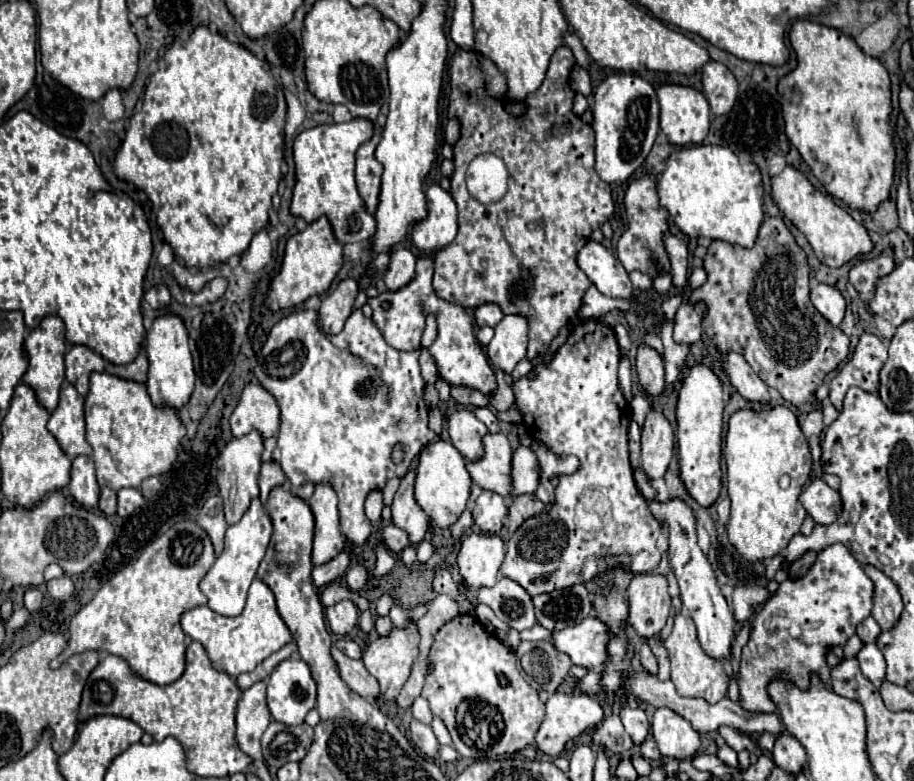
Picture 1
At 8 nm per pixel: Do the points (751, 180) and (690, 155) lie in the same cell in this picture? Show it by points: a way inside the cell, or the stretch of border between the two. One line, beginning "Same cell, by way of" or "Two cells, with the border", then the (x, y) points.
Same cell, by way of (716, 180)

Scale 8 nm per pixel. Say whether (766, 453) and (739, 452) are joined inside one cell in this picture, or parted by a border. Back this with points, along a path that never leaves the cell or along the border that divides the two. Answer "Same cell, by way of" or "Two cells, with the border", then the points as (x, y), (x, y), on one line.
Same cell, by way of (752, 443)

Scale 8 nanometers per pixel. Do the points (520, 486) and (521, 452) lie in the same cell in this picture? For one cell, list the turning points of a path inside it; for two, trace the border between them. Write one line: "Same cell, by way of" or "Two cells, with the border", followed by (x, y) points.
Same cell, by way of (519, 469)

